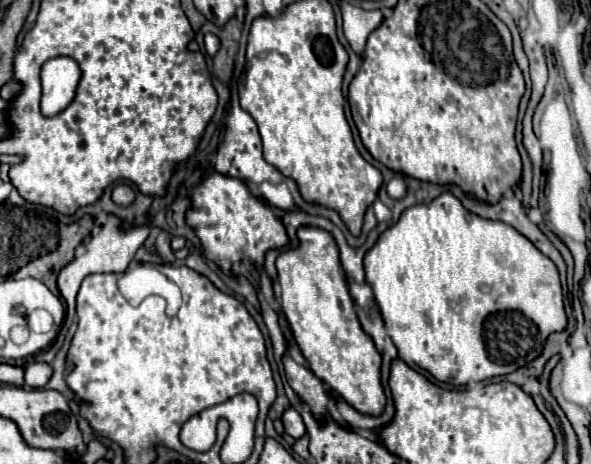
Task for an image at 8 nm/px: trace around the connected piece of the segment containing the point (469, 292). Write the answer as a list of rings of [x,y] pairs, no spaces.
[[[444,191],[440,197],[436,197],[430,203],[408,207],[400,215],[398,223],[388,227],[378,237],[374,247],[366,253],[364,269],[366,269],[366,283],[374,291],[374,303],[380,309],[386,331],[388,331],[390,339],[394,341],[394,345],[398,347],[400,355],[408,361],[414,361],[420,369],[428,371],[438,381],[444,381],[444,383],[450,383],[450,385],[468,385],[470,381],[484,381],[484,379],[496,377],[496,375],[512,373],[512,371],[516,371],[518,367],[524,367],[526,363],[530,363],[532,359],[536,359],[542,353],[542,347],[544,347],[550,333],[564,331],[564,327],[566,327],[562,285],[560,285],[556,265],[544,253],[534,249],[534,245],[530,245],[530,241],[526,241],[526,237],[522,237],[514,227],[510,227],[502,221],[482,219],[476,213],[470,213],[468,209],[464,209],[460,199],[456,199],[450,191]]]

